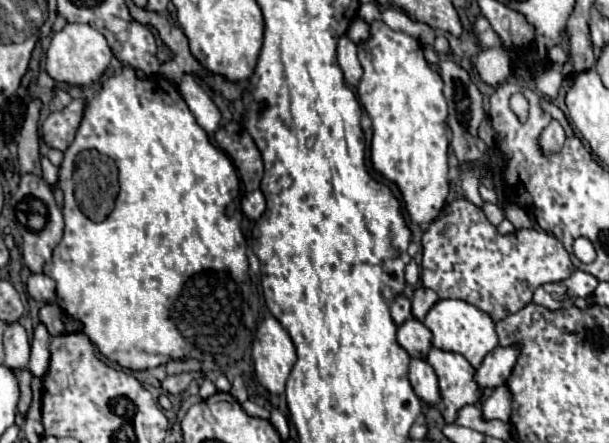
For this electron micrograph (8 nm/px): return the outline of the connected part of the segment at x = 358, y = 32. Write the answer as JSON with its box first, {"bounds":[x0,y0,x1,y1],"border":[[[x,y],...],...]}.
{"bounds":[347,18,370,44],"border":[[[361,18],[355,19],[348,29],[347,36],[356,44],[367,40],[370,37],[368,23]]]}

